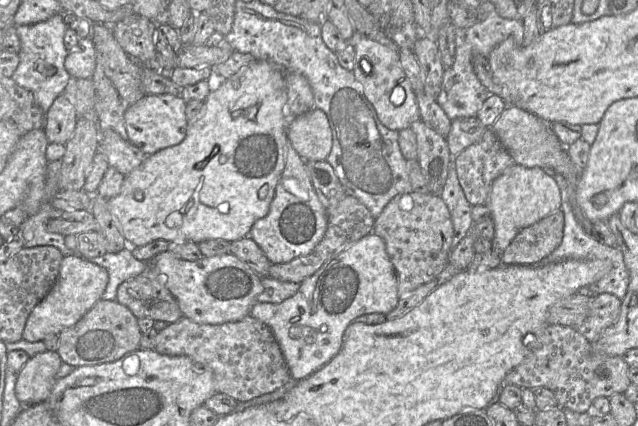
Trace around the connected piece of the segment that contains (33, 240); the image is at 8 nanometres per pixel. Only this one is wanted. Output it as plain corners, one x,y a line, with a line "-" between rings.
45,203
33,216
30,216
23,224
23,247
32,248
36,246
56,247
63,256
79,255
77,251
70,250
65,245
63,235
48,231
47,223
50,219
50,211
53,207

